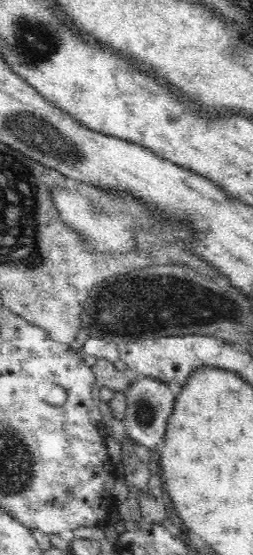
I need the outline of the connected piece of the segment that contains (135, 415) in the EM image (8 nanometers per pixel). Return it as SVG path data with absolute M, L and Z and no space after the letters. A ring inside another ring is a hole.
M139 376L134 379L127 391L124 392L126 403L125 413L121 420L125 425L128 437L137 441L138 445L159 450L164 443L168 419L172 415L176 395L173 395L171 386L147 376Z

